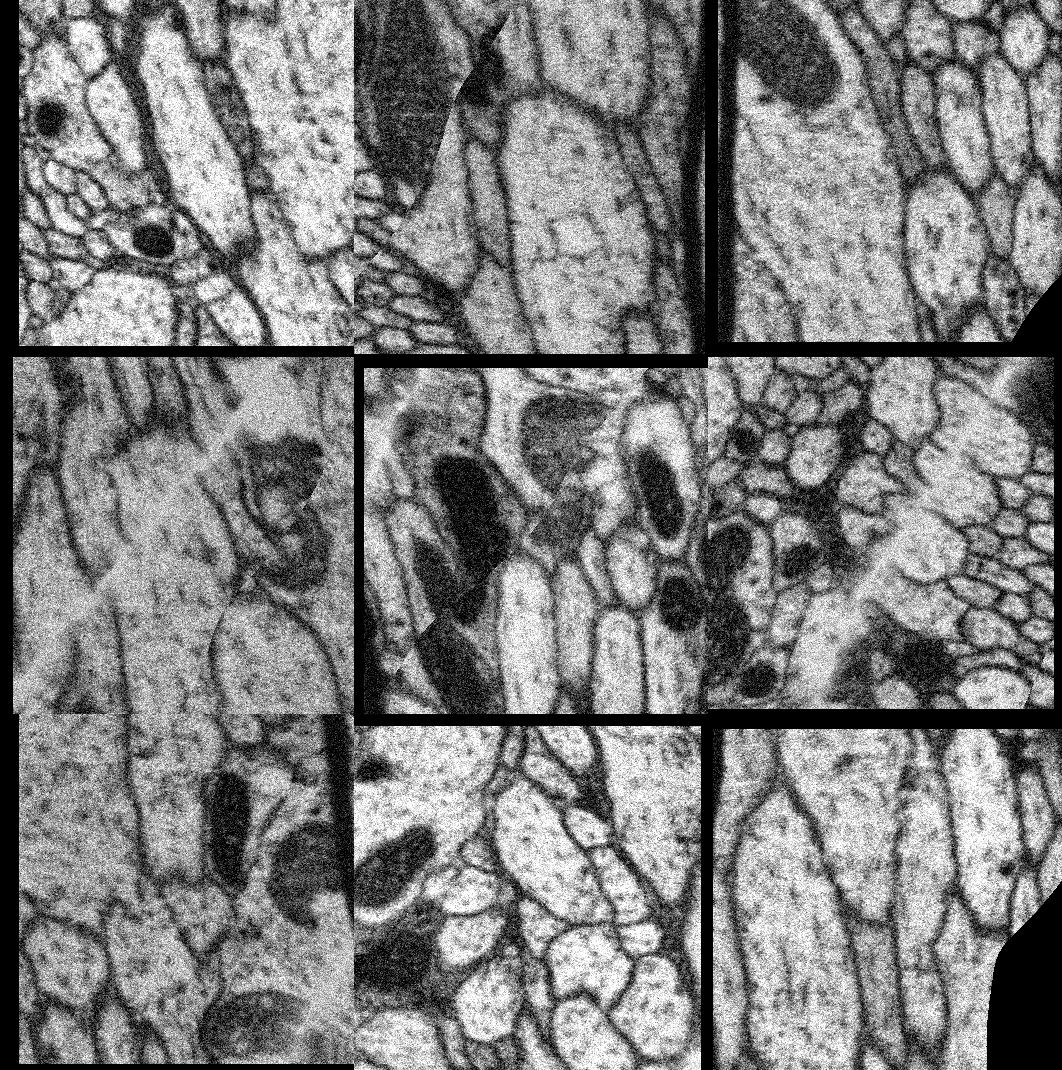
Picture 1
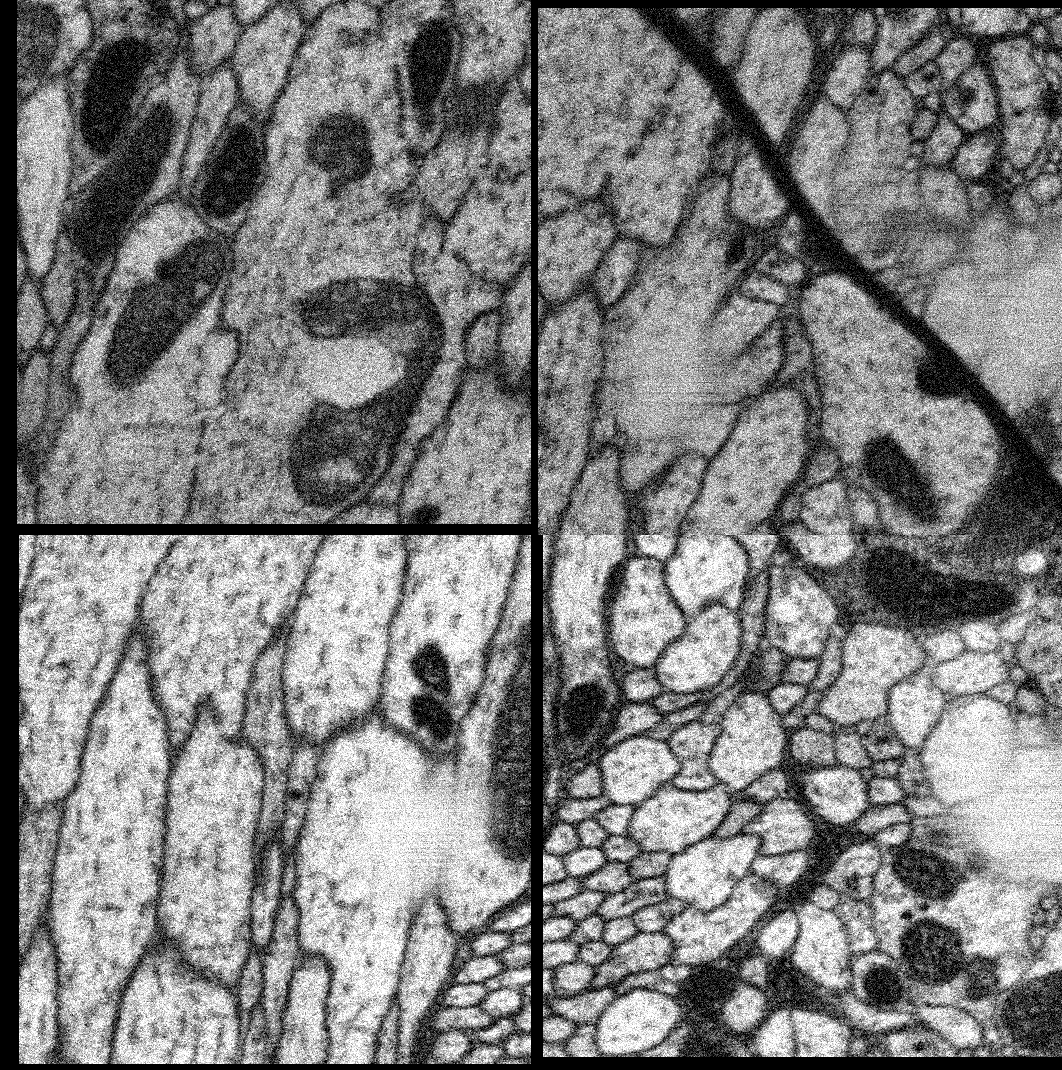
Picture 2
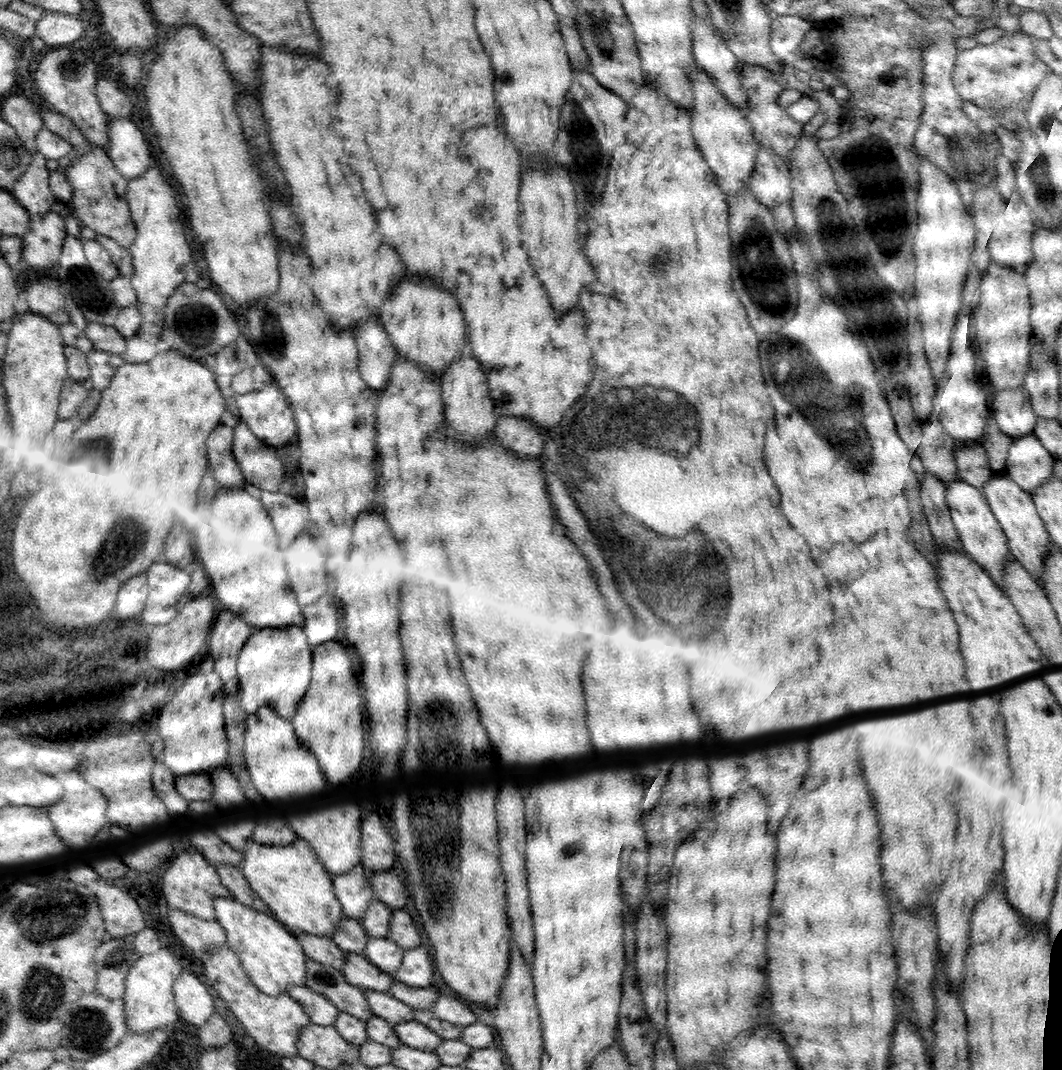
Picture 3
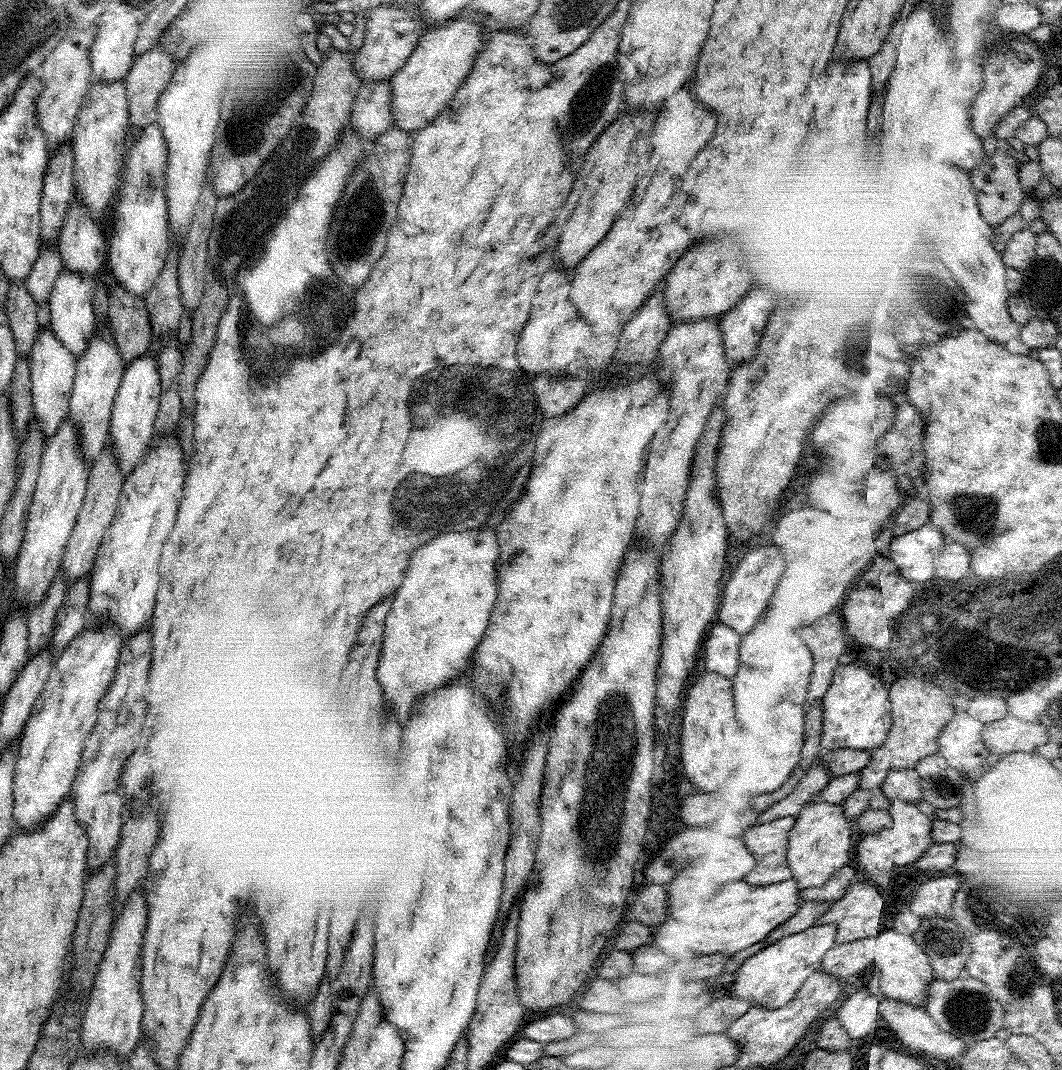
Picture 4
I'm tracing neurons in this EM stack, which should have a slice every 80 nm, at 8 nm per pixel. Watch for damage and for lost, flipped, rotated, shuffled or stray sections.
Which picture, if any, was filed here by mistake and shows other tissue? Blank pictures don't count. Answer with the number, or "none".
none

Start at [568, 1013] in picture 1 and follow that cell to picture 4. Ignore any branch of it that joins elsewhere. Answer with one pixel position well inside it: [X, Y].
[771, 746]

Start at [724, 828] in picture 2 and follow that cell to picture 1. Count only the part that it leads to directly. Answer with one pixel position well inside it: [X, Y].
[899, 464]

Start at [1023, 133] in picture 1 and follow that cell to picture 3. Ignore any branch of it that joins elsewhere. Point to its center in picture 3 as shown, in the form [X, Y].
[1009, 504]

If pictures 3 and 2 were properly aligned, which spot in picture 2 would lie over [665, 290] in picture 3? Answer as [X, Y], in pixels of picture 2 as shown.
[338, 185]

